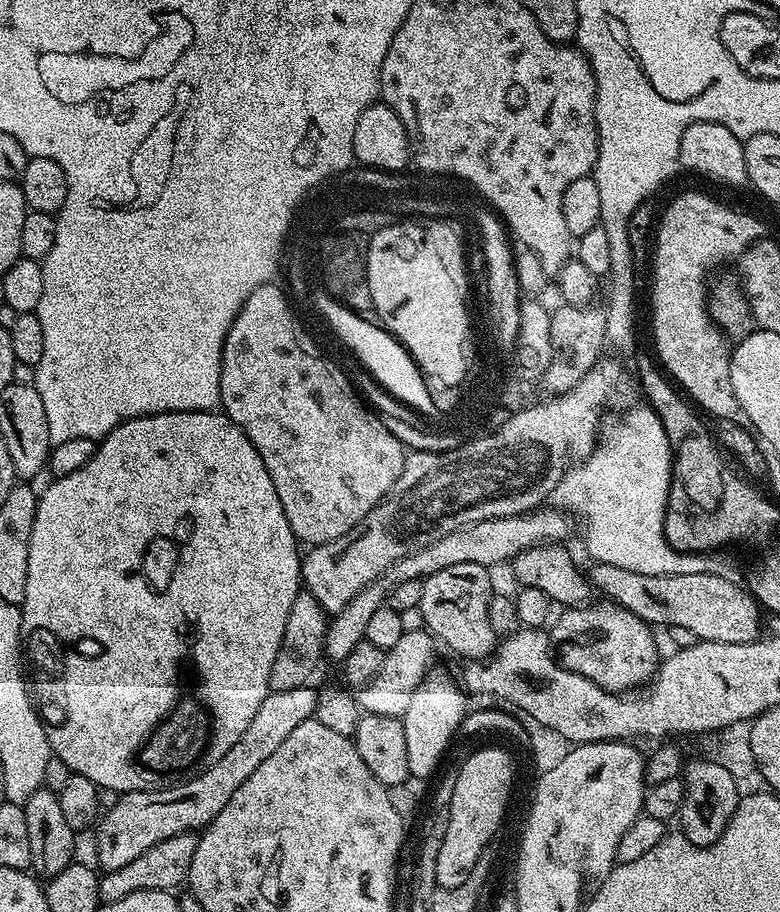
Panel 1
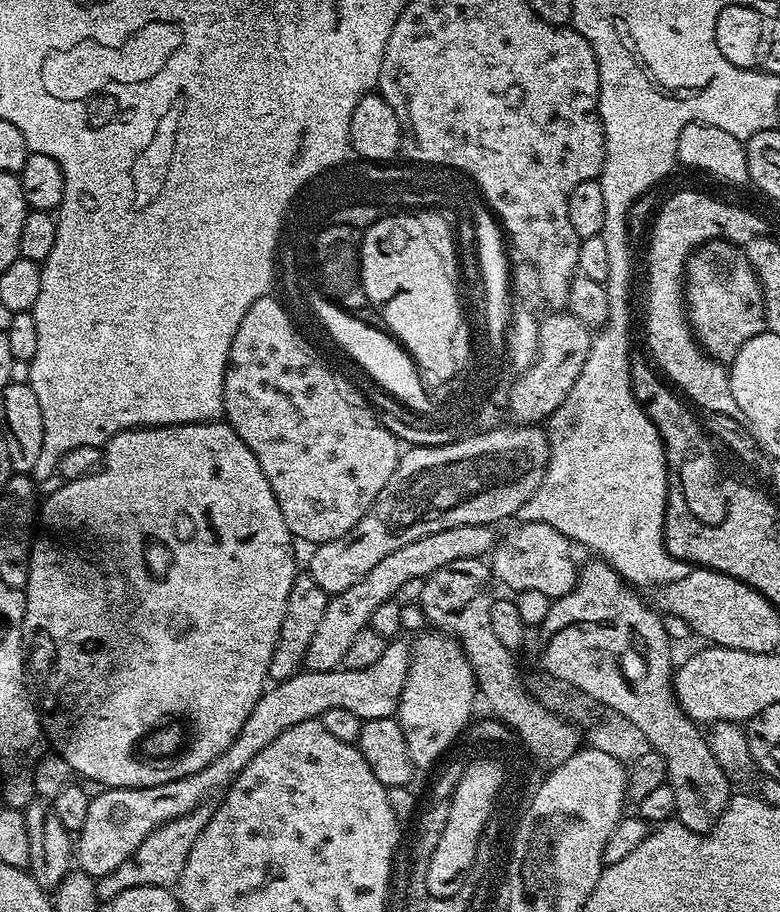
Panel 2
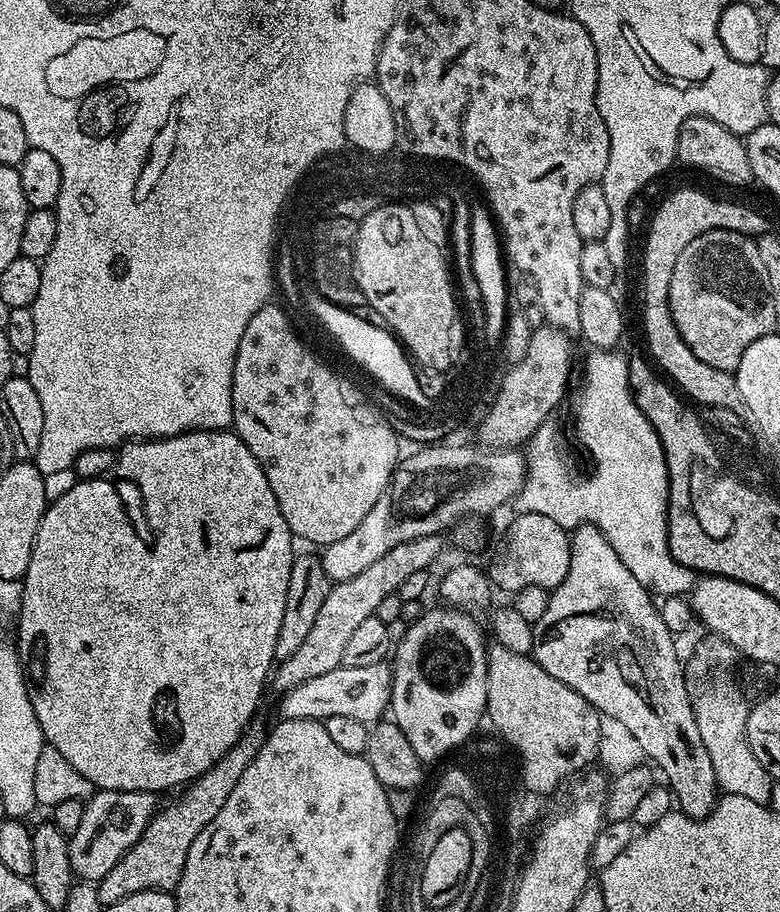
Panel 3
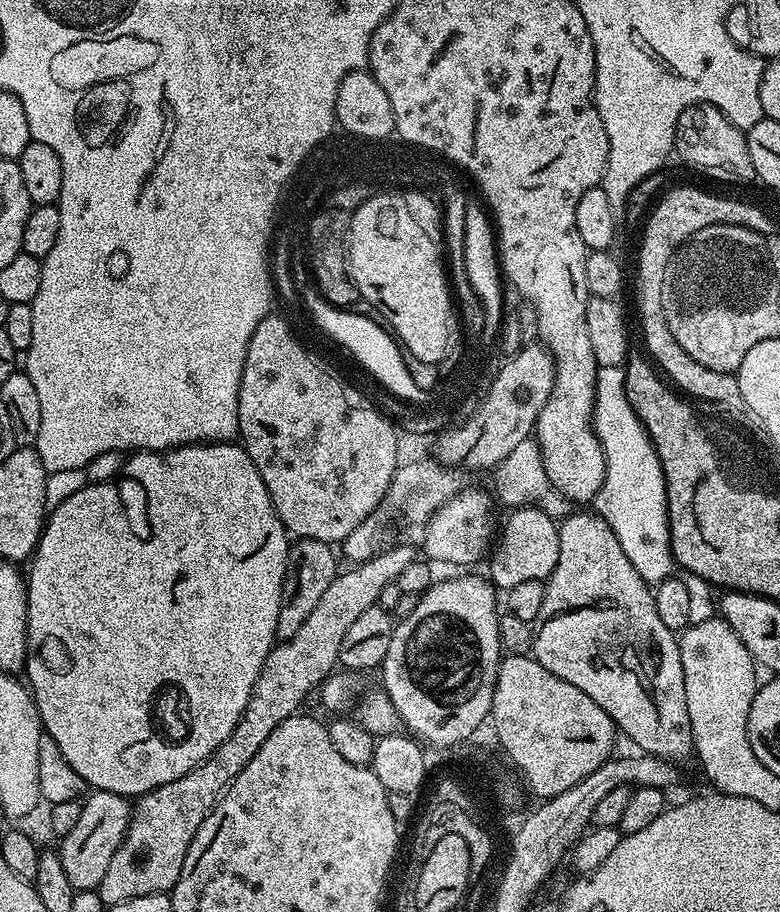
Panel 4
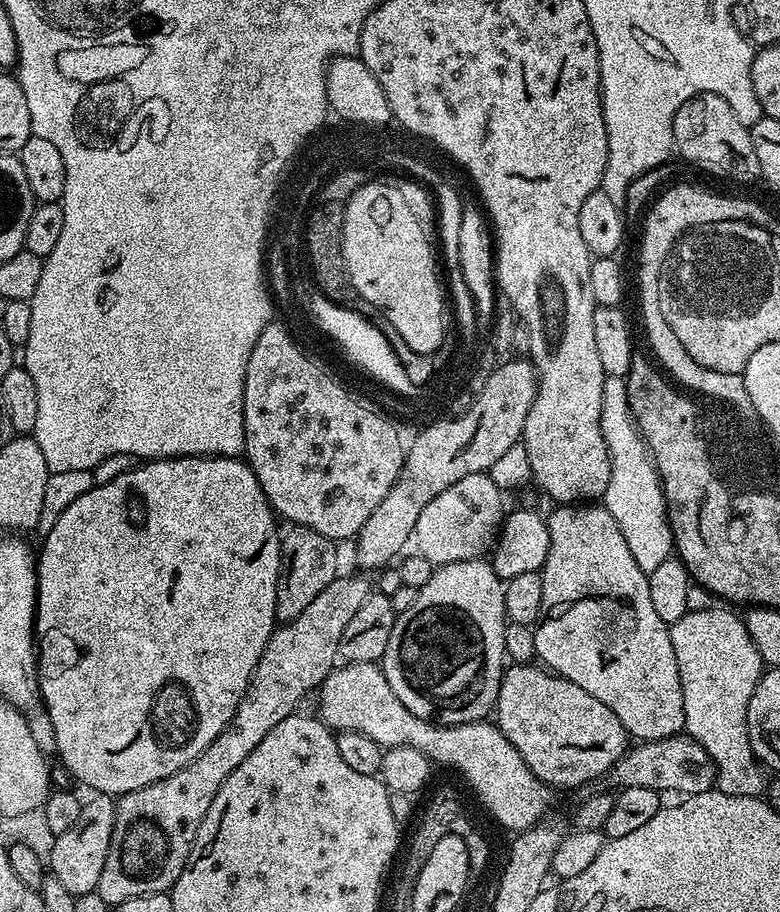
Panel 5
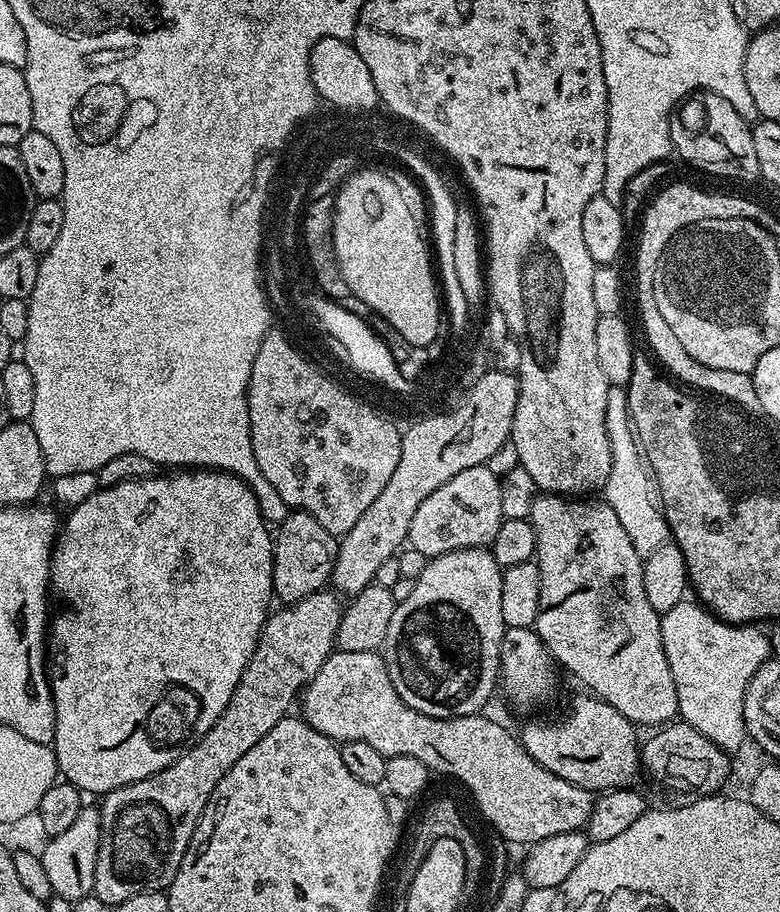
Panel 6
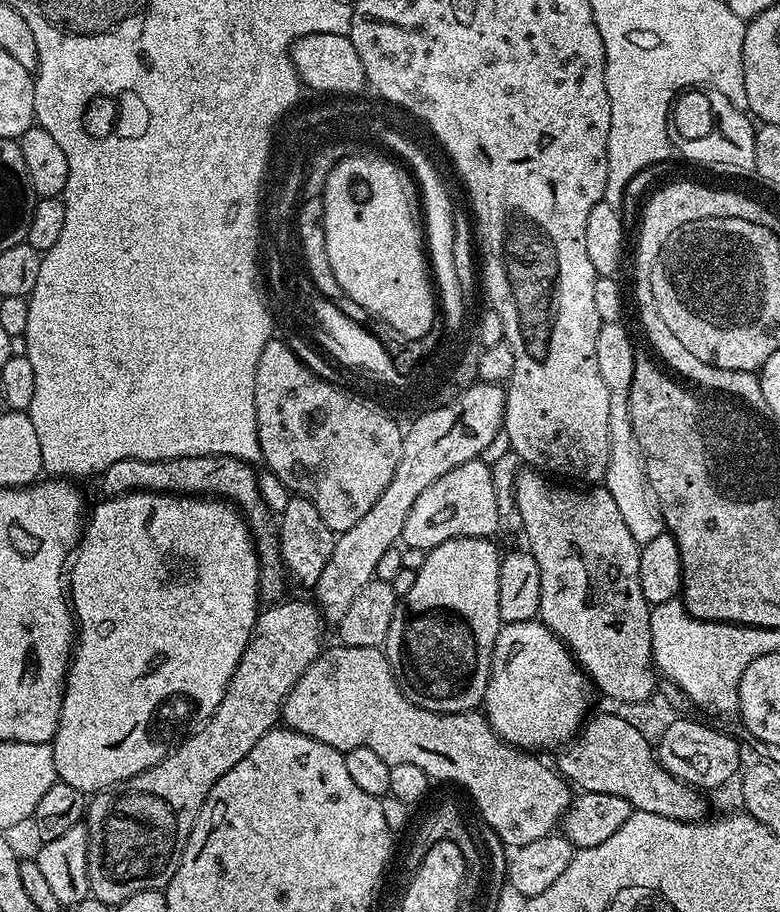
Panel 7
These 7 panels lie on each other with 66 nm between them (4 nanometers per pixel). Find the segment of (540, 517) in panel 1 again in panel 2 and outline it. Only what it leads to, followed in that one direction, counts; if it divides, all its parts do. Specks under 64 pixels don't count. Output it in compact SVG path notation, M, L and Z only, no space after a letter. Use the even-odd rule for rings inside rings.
M463 524L454 526L450 530L438 530L438 534L426 534L426 538L422 538L418 542L410 542L410 546L402 546L402 550L394 550L394 554L386 554L386 558L382 558L382 562L378 562L378 566L374 566L374 570L370 570L370 574L366 574L366 578L354 582L354 586L350 586L350 590L337 592L329 599L326 614L322 614L322 623L318 625L318 631L314 634L313 641L310 642L310 650L306 650L304 655L303 667L310 672L336 671L343 665L346 650L350 650L354 638L358 638L360 631L368 627L370 614L374 614L377 606L382 606L382 602L393 599L396 592L402 590L402 585L410 582L410 578L427 578L430 574L442 570L442 566L450 566L450 562L458 562L462 558L487 557L498 540L497 534L492 532L495 531L486 524Z

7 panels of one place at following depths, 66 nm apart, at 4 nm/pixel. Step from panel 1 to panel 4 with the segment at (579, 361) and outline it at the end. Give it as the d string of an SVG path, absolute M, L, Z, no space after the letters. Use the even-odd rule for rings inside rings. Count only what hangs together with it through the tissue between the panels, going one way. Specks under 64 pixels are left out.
M528 342L515 356L504 360L507 368L501 371L500 378L494 381L488 395L479 401L477 410L463 423L458 423L435 437L436 452L440 463L457 470L463 468L495 469L497 464L518 446L518 442L533 435L536 419L550 398L554 386L556 364L548 349L540 342Z

